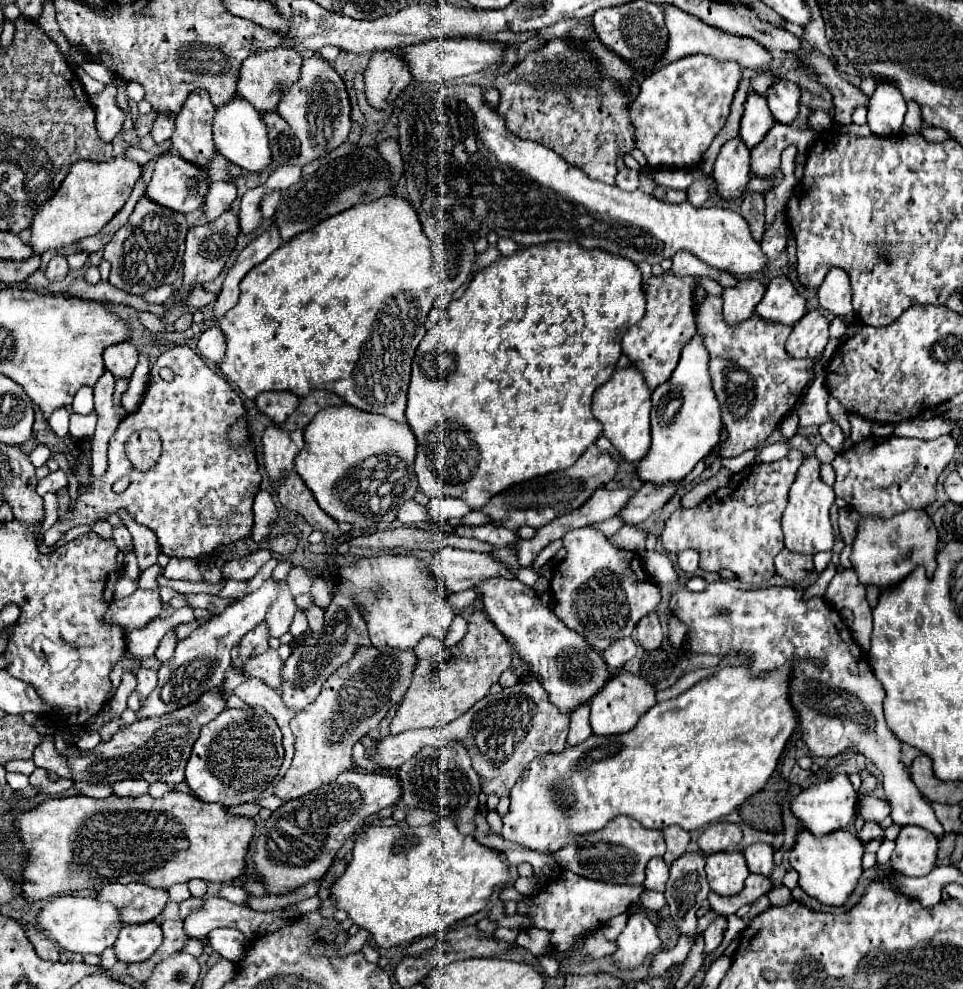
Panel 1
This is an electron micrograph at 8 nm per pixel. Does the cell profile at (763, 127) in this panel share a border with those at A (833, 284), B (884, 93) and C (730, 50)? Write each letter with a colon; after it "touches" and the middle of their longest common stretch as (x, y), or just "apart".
A: apart
B: apart
C: apart

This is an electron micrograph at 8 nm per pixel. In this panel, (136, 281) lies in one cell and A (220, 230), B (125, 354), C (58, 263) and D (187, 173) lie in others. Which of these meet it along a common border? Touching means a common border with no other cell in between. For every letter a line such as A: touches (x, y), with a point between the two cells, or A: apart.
A: touches (184, 247)
B: apart
C: apart
D: touches (163, 206)

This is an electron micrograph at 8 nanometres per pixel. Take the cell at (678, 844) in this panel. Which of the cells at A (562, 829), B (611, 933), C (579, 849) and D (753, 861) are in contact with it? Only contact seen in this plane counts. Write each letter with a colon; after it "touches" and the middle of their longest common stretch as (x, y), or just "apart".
A: touches (678, 826)
B: apart
C: touches (664, 842)
D: apart

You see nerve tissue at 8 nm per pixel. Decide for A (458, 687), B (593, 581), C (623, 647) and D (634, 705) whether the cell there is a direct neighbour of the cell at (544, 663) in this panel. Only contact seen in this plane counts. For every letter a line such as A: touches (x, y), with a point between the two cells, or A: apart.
A: touches (501, 632)
B: touches (574, 630)
C: touches (607, 663)
D: touches (603, 687)

